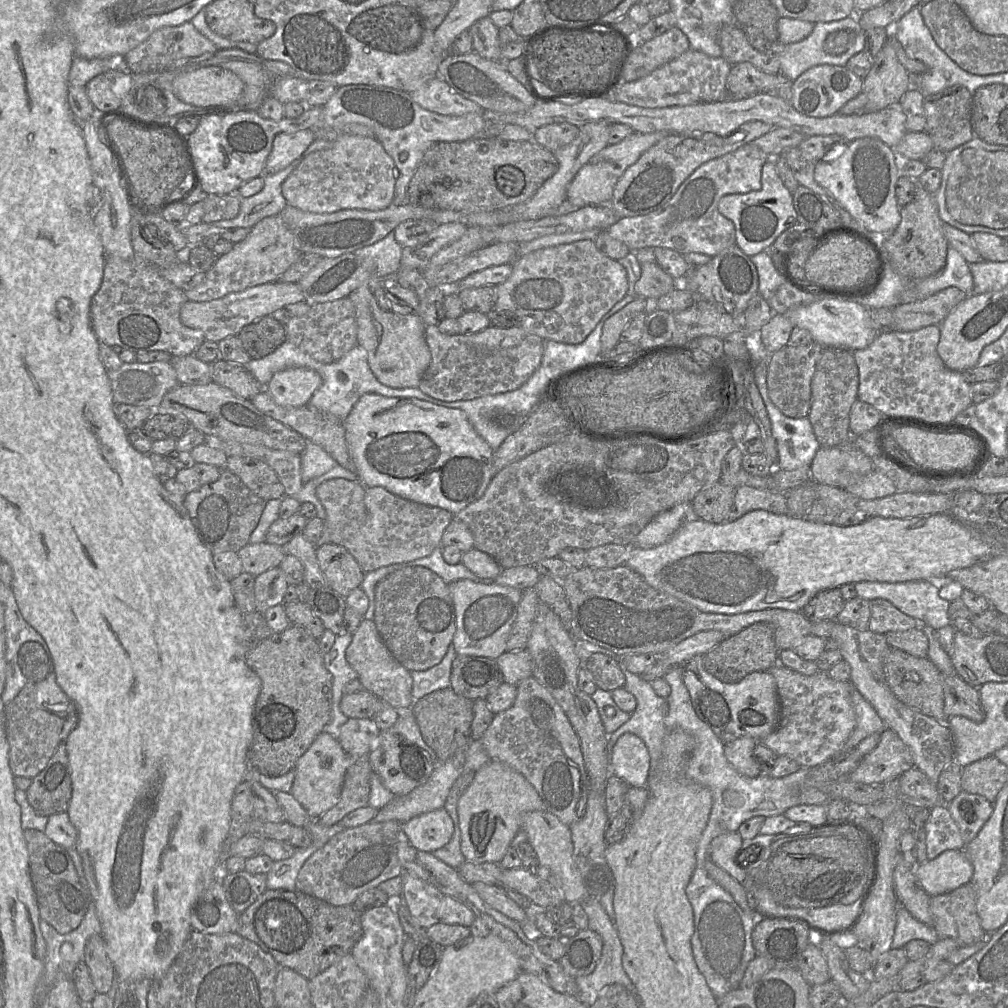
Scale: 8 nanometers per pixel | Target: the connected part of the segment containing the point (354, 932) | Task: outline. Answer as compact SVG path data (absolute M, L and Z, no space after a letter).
M267 889L239 915L236 934L256 943L280 966L312 979L352 952L363 935L361 912L353 906L334 906L298 890Z

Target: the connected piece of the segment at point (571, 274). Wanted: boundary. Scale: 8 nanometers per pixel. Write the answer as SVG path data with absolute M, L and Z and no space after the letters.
M580 240L539 249L516 258L512 273L502 284L496 286L494 310L510 311L518 318L518 325L543 340L566 344L579 344L594 330L602 317L628 292L625 268L597 249L594 241Z

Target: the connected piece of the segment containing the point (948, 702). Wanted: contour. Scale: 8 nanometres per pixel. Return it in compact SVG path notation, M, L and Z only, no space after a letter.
M958 674L943 675L944 713L946 717L964 716L982 722L985 711L977 688L966 683Z

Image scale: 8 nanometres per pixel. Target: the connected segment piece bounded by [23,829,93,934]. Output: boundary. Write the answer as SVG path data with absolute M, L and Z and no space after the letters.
M28 829L23 830L23 835L28 850L30 876L36 893L40 918L58 933L67 934L80 925L93 902L85 876L78 875L66 849L54 843L44 831Z

